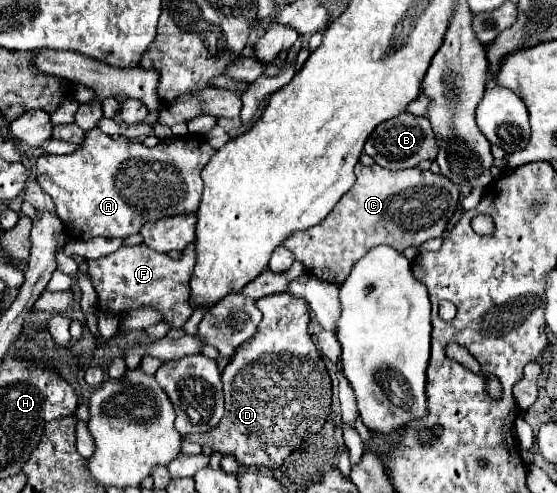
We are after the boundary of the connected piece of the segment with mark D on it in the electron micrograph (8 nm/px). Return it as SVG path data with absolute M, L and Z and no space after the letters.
M289 292L271 294L267 298L259 298L257 308L263 312L263 320L257 326L257 332L233 354L231 362L221 374L223 390L225 390L225 416L221 422L205 434L189 436L191 442L201 446L209 446L211 450L219 450L221 454L233 454L241 466L267 467L278 469L287 460L287 456L311 434L317 434L325 424L331 412L331 378L327 368L315 348L309 334L309 310L303 298L295 298Z

